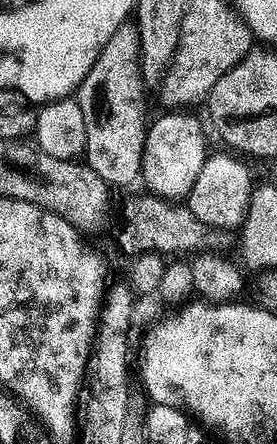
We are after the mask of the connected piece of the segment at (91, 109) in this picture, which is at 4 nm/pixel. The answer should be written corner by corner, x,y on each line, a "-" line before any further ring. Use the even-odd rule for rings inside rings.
126,21
115,29
111,41
107,41
95,65
91,65
87,77
75,92
87,125
83,159
91,169
95,169
95,173
99,173
102,184
125,187
140,180
147,130
145,86
147,80
141,71
140,33
136,22

